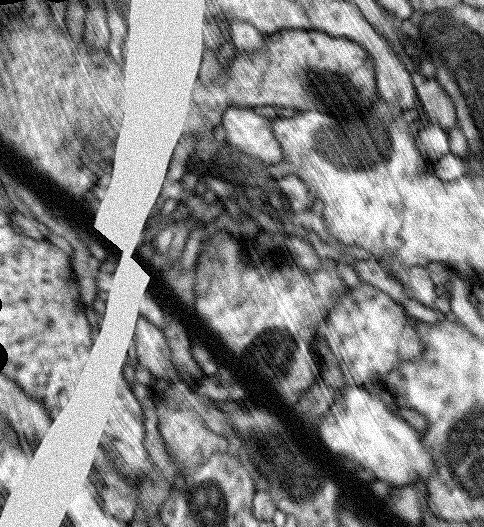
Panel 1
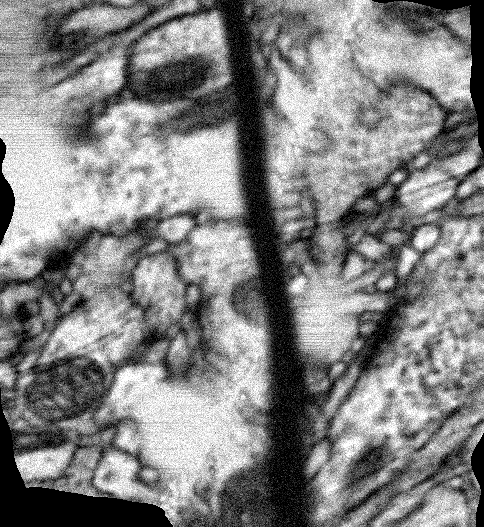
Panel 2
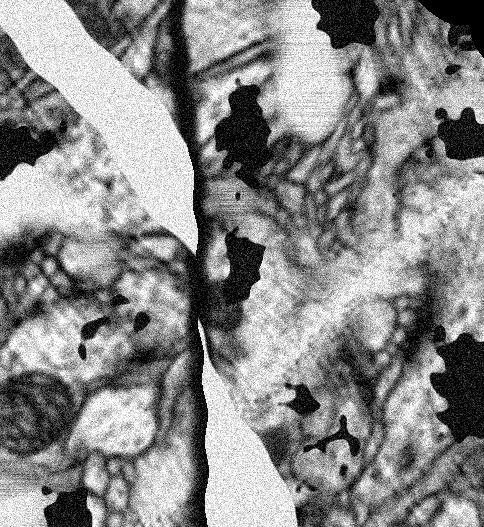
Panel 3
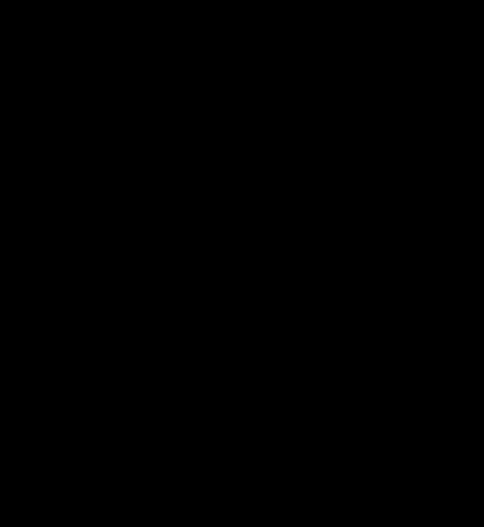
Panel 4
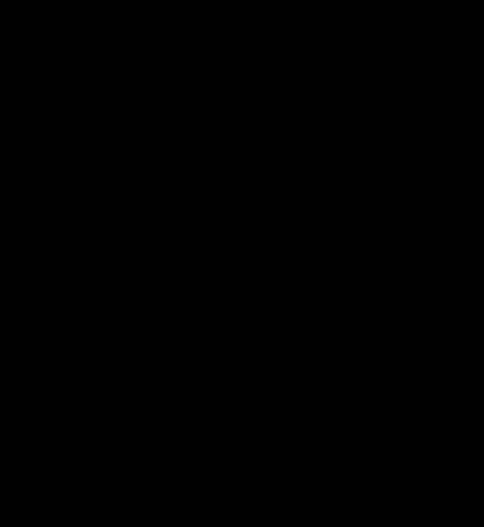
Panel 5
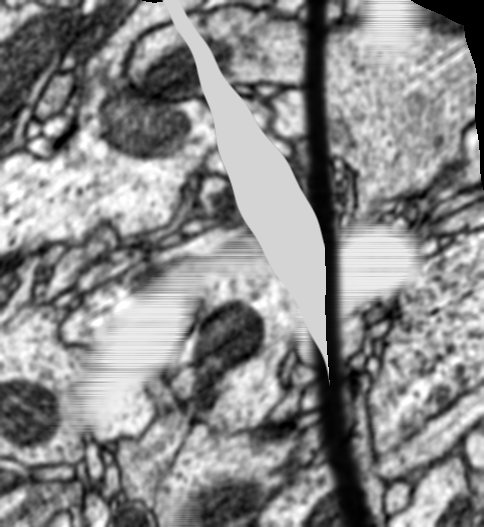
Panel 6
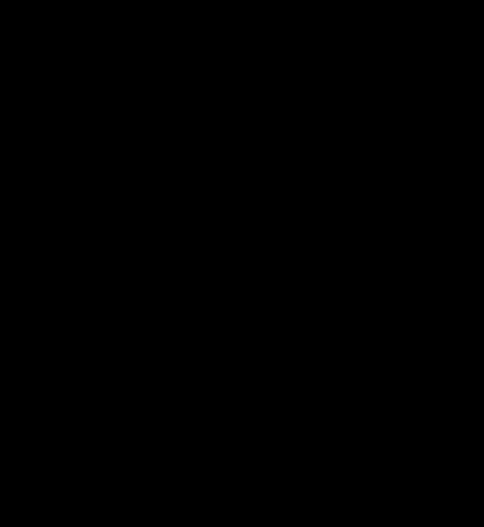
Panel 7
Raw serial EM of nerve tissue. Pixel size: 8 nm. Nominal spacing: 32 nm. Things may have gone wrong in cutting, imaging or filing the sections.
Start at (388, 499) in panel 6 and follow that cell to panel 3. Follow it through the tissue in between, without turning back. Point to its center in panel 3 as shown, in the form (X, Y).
(422, 511)

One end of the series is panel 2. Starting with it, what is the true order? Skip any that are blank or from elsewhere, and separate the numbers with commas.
2, 3, 1, 6

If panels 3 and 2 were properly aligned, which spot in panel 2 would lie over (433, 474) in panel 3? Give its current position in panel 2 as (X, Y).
(409, 470)

